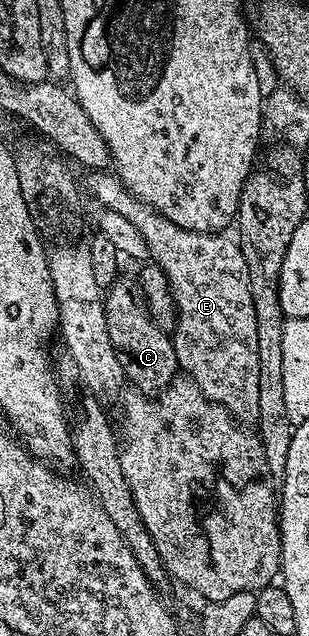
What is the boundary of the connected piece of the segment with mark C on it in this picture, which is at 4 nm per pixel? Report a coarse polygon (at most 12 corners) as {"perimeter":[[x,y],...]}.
{"perimeter":[[137,279],[105,293],[125,379],[151,398],[180,369],[171,333],[148,314]]}

